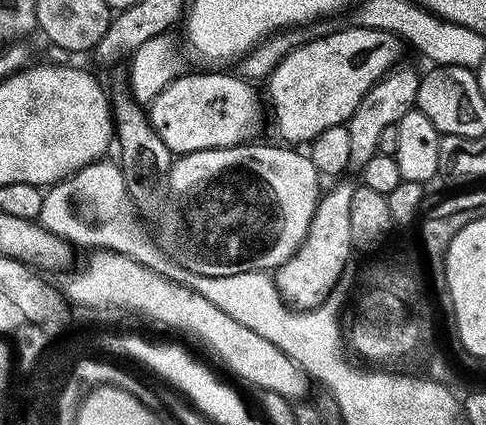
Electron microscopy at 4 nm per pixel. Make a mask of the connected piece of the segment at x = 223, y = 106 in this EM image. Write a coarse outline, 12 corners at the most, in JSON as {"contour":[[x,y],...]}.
{"contour":[[175,77],[146,106],[172,154],[242,145],[255,89]]}

